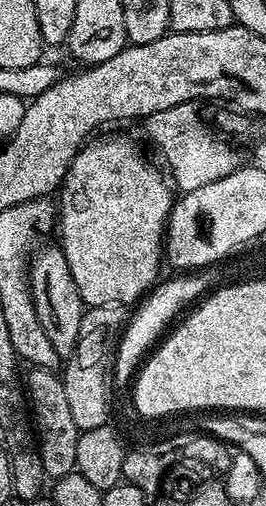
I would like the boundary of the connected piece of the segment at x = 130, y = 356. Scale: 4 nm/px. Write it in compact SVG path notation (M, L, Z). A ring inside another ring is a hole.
M199 271L194 275L175 275L172 281L165 282L166 280L164 280L146 294L145 300L134 310L133 316L128 320L127 328L123 330L123 338L119 341L119 354L115 357L116 390L121 391L126 385L128 388L129 382L136 376L137 370L144 358L148 356L149 350L164 336L168 326L184 312L183 305L190 306L192 302L202 298L212 288L209 274L210 272L207 271Z

